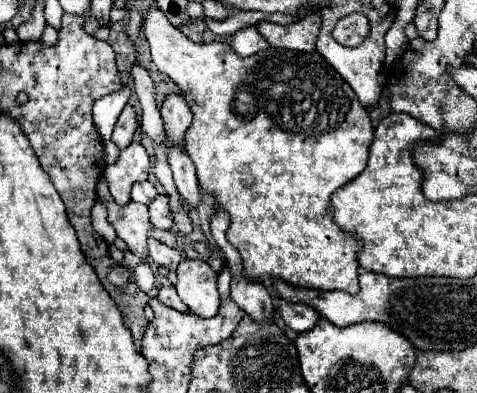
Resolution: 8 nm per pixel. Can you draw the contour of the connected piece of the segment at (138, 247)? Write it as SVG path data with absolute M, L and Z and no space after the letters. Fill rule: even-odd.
M104 178L98 184L98 198L106 200L108 206L108 222L114 226L116 236L126 242L126 246L136 254L138 258L148 256L148 240L156 238L164 244L176 246L176 236L170 230L156 228L148 218L148 206L130 202L126 206L118 206L108 190L104 188Z

